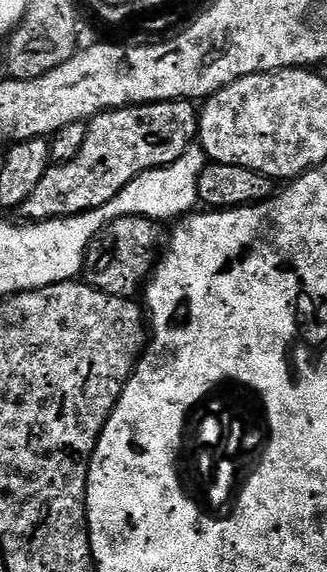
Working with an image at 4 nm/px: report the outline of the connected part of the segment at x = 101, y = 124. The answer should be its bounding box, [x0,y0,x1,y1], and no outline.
[20,101,198,221]

